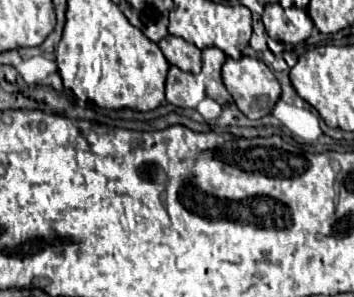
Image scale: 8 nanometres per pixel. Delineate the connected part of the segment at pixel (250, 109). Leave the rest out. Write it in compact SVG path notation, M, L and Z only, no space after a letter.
M227 57L225 63L223 63L223 69L221 69L221 77L223 77L223 83L225 83L229 95L233 97L235 105L249 119L261 119L265 115L269 115L273 105L275 105L275 101L281 95L281 85L275 79L273 71L263 61L259 61L257 57L241 57L241 59Z

